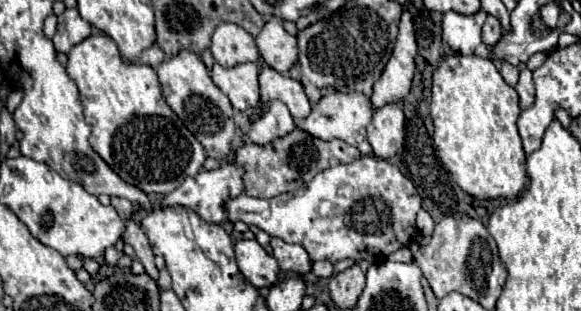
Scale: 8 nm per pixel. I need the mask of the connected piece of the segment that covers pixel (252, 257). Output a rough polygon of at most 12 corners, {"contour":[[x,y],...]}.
{"contour":[[238,240],[240,272],[256,288],[270,288],[280,268],[256,240]]}

